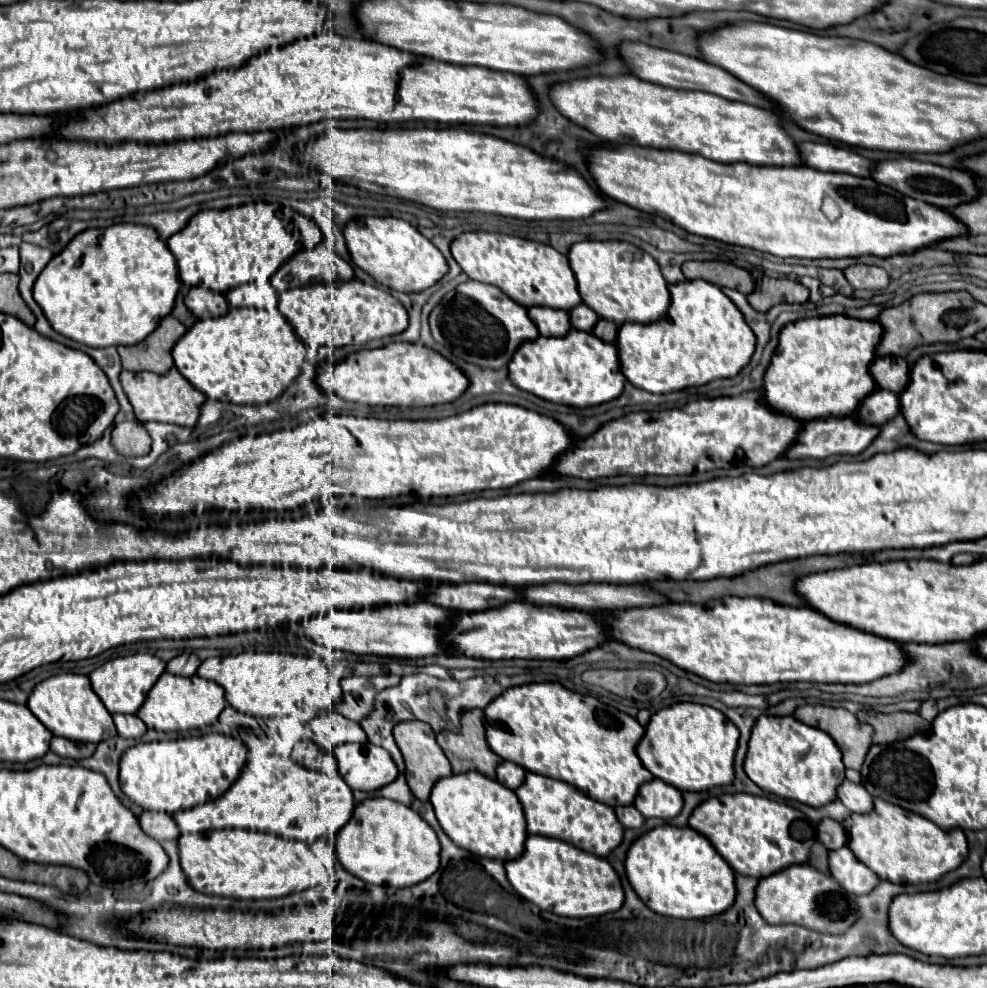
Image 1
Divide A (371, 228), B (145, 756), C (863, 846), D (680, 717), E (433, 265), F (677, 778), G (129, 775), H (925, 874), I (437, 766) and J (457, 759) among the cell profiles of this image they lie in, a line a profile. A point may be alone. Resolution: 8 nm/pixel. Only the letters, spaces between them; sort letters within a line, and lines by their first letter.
A E
B G
C H
D F
I
J

